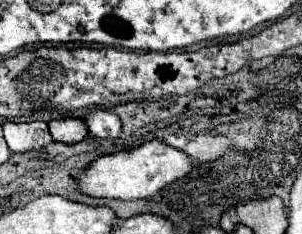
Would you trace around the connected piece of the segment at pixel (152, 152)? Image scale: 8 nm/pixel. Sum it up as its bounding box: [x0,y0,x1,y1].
[79,141,193,199]

